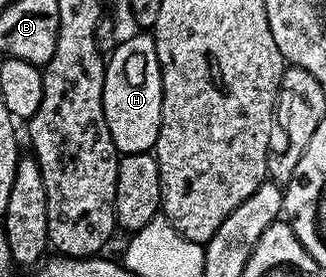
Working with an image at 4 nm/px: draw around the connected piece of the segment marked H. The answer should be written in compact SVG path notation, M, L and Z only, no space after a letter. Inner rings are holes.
M138 31L135 37L130 37L127 41L119 40L114 52L109 54L105 66L102 102L104 103L104 119L108 123L112 143L122 155L151 152L162 122L162 68L156 55L156 43L153 36L149 32Z

